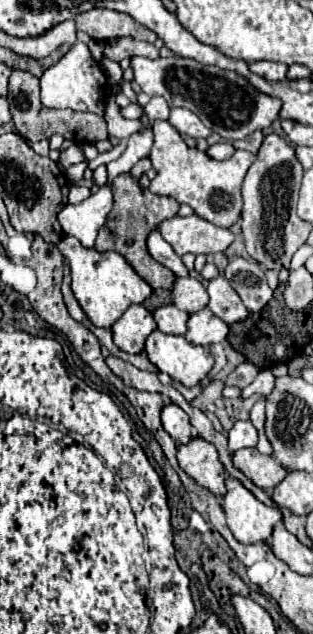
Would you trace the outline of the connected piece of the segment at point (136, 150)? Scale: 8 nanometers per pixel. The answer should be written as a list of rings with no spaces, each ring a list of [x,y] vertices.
[[[142,130],[142,132],[132,134],[132,136],[128,138],[128,144],[126,144],[124,154],[122,154],[118,160],[114,160],[114,162],[108,164],[108,178],[110,178],[110,182],[112,182],[118,174],[122,174],[122,172],[126,172],[126,170],[132,170],[132,166],[134,166],[140,158],[148,156],[152,144],[154,144],[154,134],[152,134],[152,130]]]

